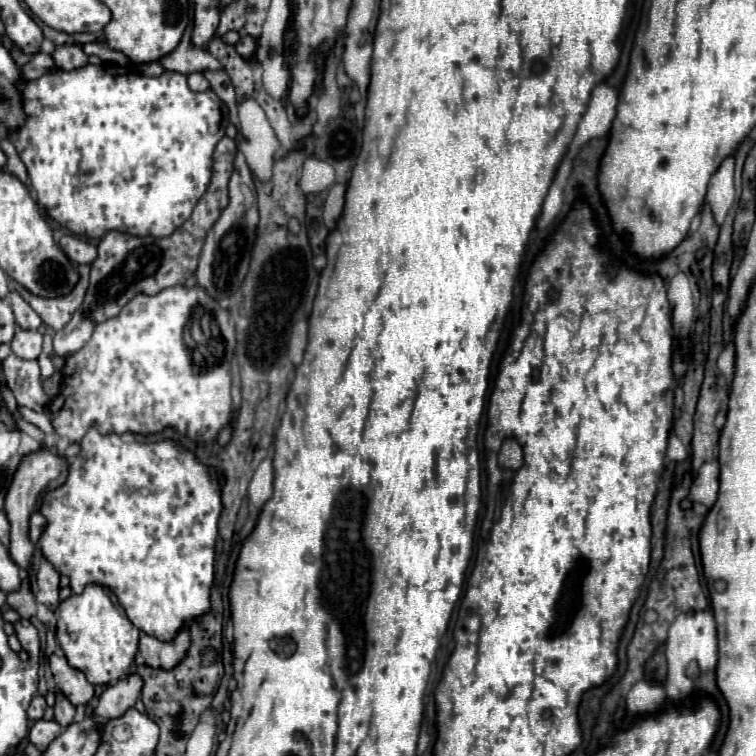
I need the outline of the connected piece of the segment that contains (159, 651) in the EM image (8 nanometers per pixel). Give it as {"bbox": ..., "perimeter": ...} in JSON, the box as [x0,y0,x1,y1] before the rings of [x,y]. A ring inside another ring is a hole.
{"bbox":[139,630,189,670],"perimeter":[[[181,630],[171,644],[161,642],[147,634],[143,634],[139,642],[139,652],[145,658],[145,664],[149,668],[159,670],[173,670],[173,666],[179,666],[187,650],[189,650],[189,630]]]}

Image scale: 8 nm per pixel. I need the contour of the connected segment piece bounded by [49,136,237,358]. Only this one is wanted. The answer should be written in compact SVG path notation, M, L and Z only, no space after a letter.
M223 136L219 144L215 146L213 154L213 174L211 184L205 192L205 196L197 202L191 218L175 230L167 238L141 238L121 232L107 232L105 238L99 242L99 256L91 264L91 284L85 296L85 302L81 304L79 312L73 314L69 324L53 334L53 350L49 358L61 356L67 358L69 354L77 352L93 334L95 324L107 322L109 318L117 316L119 310L137 294L157 294L163 288L185 284L185 280L197 270L197 258L205 240L207 230L213 226L213 222L219 218L221 210L227 206L227 182L233 172L233 158L235 158L237 146L235 140Z

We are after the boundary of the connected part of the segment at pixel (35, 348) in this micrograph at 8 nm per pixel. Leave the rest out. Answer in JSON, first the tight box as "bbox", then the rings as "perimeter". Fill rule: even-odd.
{"bbox":[11,330,43,360],"perimeter":[[[19,330],[11,342],[11,350],[21,360],[37,360],[43,348],[41,332],[33,330]]]}

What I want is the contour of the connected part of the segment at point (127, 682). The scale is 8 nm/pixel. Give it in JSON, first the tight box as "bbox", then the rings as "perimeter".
{"bbox":[93,674,141,720],"perimeter":[[[131,674],[123,680],[119,680],[117,684],[109,686],[97,700],[93,716],[111,720],[111,718],[119,718],[121,714],[125,714],[125,710],[129,710],[135,700],[139,698],[141,692],[141,678],[137,674]]]}

